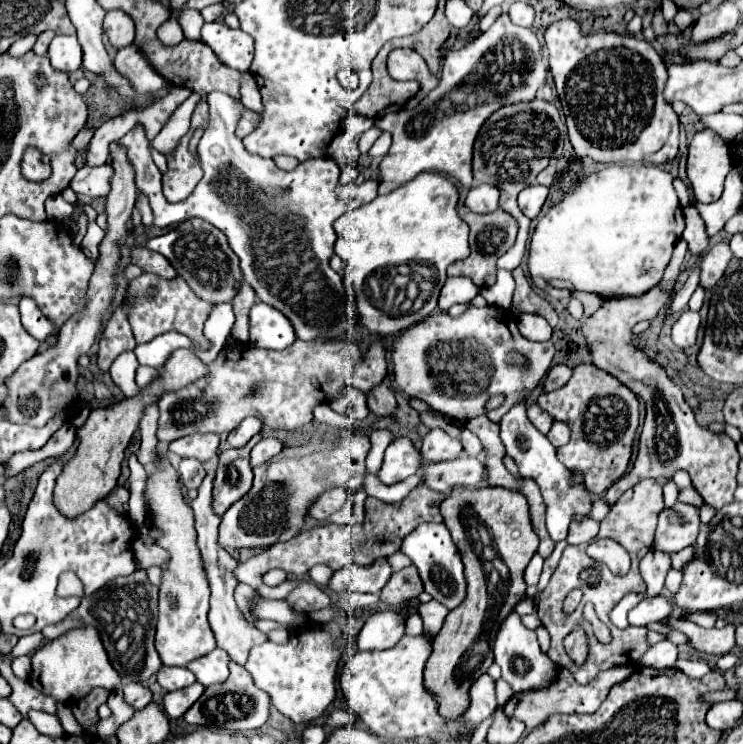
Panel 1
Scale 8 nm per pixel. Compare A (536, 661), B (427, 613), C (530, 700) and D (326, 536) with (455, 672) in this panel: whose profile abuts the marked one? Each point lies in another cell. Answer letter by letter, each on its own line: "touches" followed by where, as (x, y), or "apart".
A: touches (496, 635)
B: touches (441, 625)
C: apart
D: touches (439, 509)

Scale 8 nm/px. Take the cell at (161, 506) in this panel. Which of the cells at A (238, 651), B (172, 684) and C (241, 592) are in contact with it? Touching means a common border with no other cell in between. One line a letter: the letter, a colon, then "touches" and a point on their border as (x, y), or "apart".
A: touches (204, 573)
B: touches (175, 665)
C: apart

